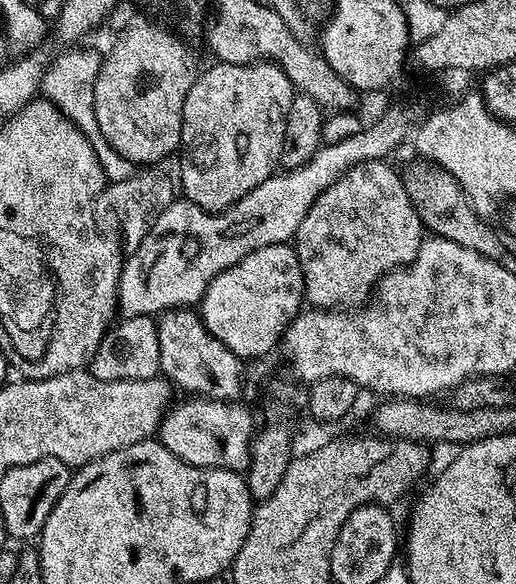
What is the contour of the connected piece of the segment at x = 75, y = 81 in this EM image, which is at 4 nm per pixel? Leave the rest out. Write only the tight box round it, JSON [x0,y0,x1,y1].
[42,46,134,181]

